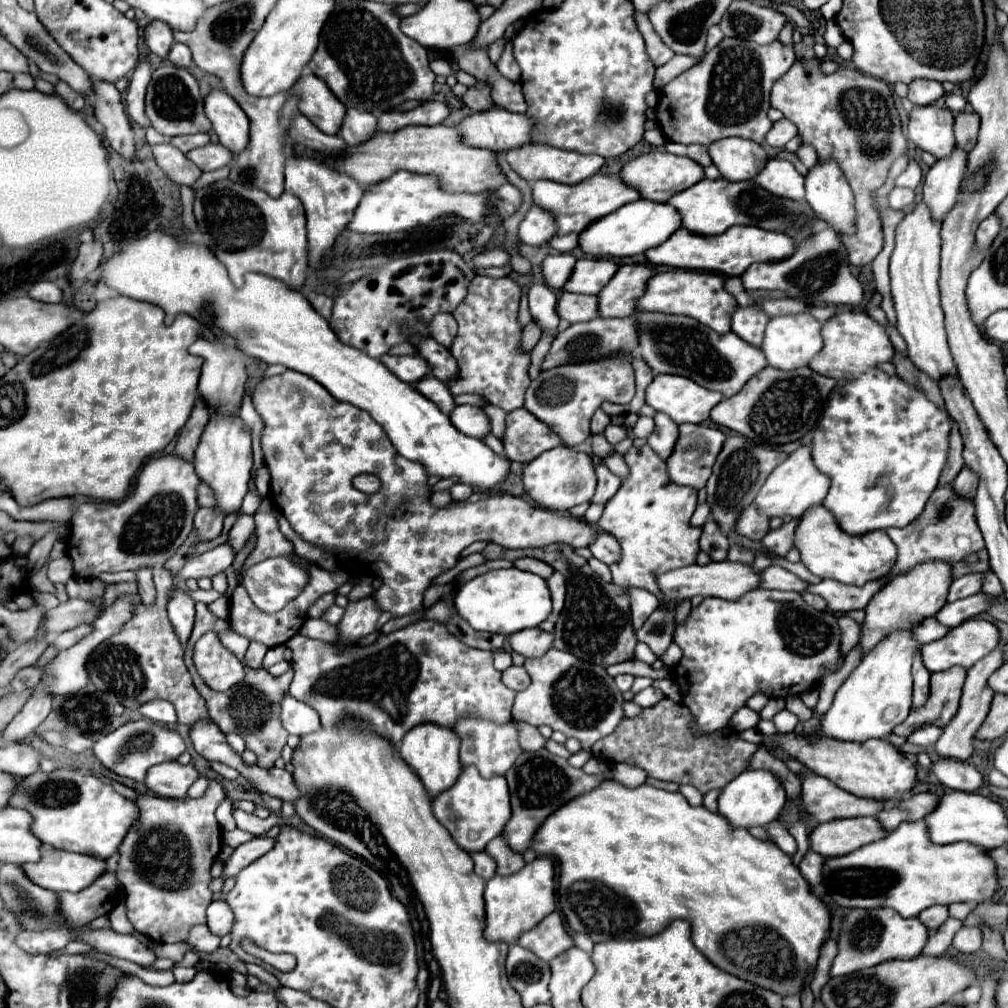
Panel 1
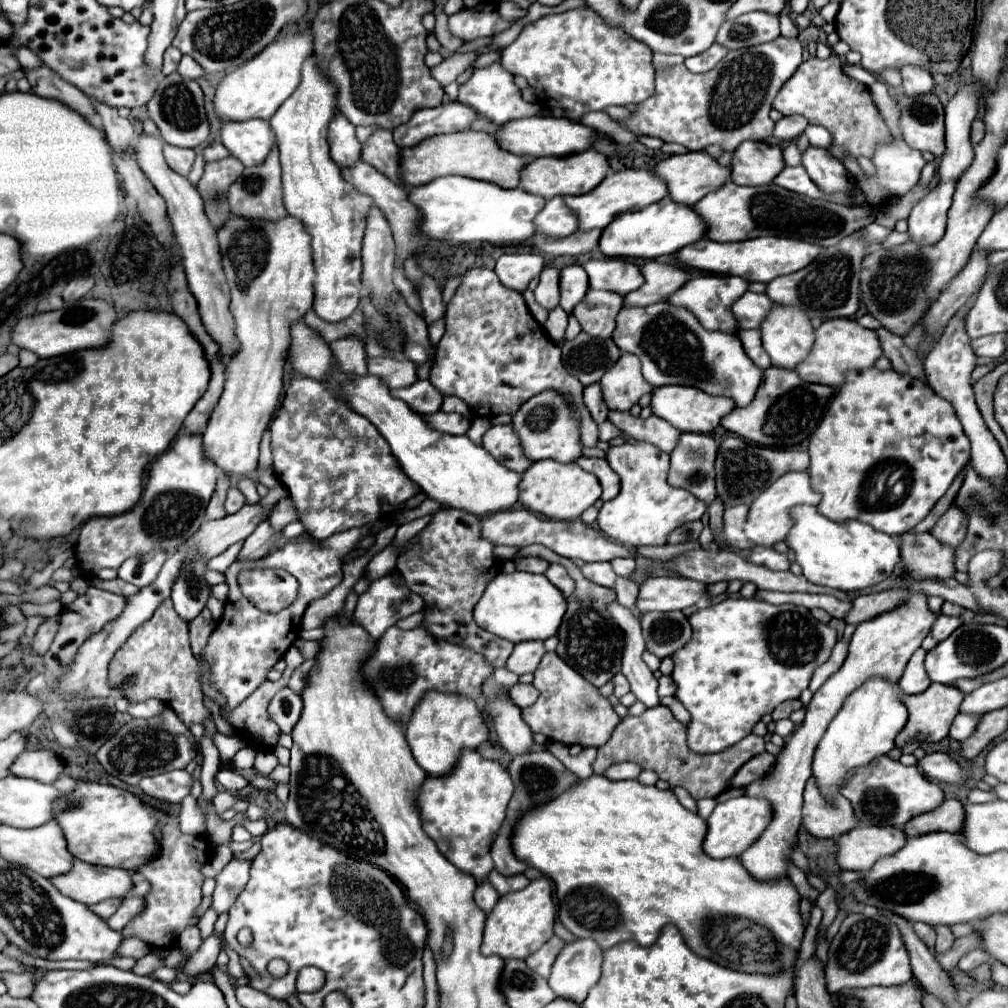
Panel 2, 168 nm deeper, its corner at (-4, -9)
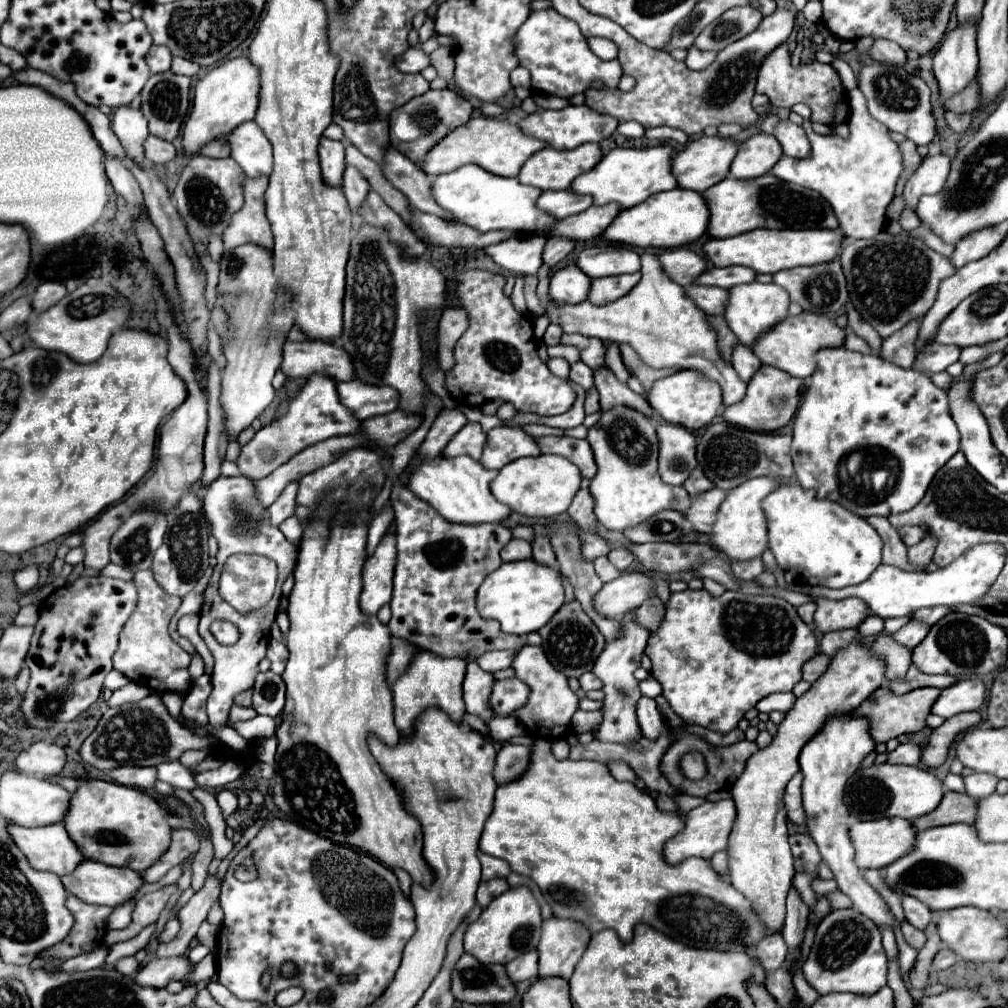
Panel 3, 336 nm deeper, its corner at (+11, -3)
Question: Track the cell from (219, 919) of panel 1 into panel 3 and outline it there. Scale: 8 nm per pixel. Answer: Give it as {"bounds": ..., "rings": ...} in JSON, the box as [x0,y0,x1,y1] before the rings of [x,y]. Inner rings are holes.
{"bounds":[135,955,193,987],"rings":[[[187,955],[177,957],[155,957],[147,965],[141,967],[135,981],[141,985],[153,985],[153,987],[165,987],[169,981],[185,981],[191,973],[193,965]]]}

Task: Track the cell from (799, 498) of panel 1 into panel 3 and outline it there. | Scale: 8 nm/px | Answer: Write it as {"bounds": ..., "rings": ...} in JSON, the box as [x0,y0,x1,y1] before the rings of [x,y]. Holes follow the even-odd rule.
{"bounds":[711,477,781,561],"rings":[[[757,477],[757,479],[745,481],[745,485],[739,485],[739,489],[733,489],[721,503],[721,509],[717,511],[711,545],[717,545],[717,549],[721,549],[721,553],[729,557],[729,561],[753,559],[765,551],[767,517],[761,505],[763,505],[763,497],[773,493],[777,487],[781,487],[781,483],[775,477]]]}

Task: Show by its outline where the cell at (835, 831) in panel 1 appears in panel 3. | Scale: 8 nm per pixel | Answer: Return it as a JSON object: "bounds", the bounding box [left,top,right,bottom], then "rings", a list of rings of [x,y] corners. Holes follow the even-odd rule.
{"bounds":[849,817,915,869],"rings":[[[891,817],[853,823],[849,837],[855,847],[855,863],[861,869],[883,869],[913,847],[915,831],[907,819]]]}

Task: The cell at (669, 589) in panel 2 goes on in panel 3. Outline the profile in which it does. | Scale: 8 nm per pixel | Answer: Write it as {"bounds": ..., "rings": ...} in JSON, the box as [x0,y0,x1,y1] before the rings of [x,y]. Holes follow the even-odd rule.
{"bounds":[595,573,657,619],"rings":[[[625,573],[603,585],[603,589],[595,597],[595,609],[605,617],[621,619],[629,609],[637,609],[639,605],[643,605],[647,599],[653,597],[657,597],[657,587],[647,573]]]}

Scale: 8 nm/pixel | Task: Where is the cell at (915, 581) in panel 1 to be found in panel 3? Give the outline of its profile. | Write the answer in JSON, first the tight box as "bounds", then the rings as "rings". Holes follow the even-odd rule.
{"bounds":[727,635,885,933],"rings":[[[857,635],[857,639],[853,639],[847,647],[839,649],[839,653],[831,659],[827,671],[811,685],[811,689],[807,693],[797,697],[791,711],[787,711],[785,719],[779,723],[773,741],[747,759],[745,771],[735,781],[735,785],[731,787],[731,795],[733,795],[733,801],[737,805],[737,821],[735,821],[733,831],[729,835],[729,847],[727,847],[729,879],[731,879],[731,885],[751,901],[753,909],[757,911],[757,915],[761,917],[761,921],[765,923],[769,933],[775,933],[775,931],[783,929],[785,899],[787,899],[787,893],[789,893],[791,879],[795,875],[793,857],[791,857],[789,841],[787,841],[787,811],[785,811],[785,805],[783,805],[783,793],[785,793],[785,787],[791,781],[791,777],[799,771],[799,763],[797,763],[799,751],[823,727],[823,721],[827,721],[827,717],[857,709],[857,705],[861,705],[861,701],[865,701],[865,697],[869,697],[877,687],[881,687],[883,679],[885,679],[885,661],[881,661],[881,657],[877,653],[873,653],[869,649],[869,645],[861,643],[859,637],[861,635]]]}

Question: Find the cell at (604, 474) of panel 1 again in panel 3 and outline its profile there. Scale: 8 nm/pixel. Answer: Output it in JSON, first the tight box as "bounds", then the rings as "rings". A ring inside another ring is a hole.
{"bounds":[537,437,597,479],"rings":[[[541,437],[537,439],[543,453],[553,453],[569,459],[581,469],[583,479],[593,479],[597,473],[597,463],[587,439],[573,439],[573,437]]]}

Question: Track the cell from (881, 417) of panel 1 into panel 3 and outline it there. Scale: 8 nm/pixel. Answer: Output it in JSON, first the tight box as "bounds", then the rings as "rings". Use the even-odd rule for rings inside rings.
{"bounds":[791,347,959,517],"rings":[[[843,347],[821,349],[817,371],[811,377],[805,399],[795,415],[791,459],[797,485],[813,489],[817,499],[829,499],[859,517],[889,517],[917,505],[935,473],[959,451],[959,429],[949,415],[947,393],[933,385],[929,375],[903,369],[877,355],[853,353]],[[885,471],[887,483],[873,485],[873,473]]]}

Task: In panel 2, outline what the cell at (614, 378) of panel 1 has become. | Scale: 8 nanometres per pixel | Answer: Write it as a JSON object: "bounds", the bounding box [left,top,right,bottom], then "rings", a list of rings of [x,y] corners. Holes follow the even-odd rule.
{"bounds":[512,391,582,463],"rings":[[[544,391],[544,393],[534,395],[532,399],[528,399],[520,407],[520,411],[514,415],[512,425],[520,439],[524,455],[530,461],[554,459],[560,463],[572,463],[582,455],[578,421],[572,415],[572,407],[568,407],[566,399],[562,395],[556,395],[556,391]]]}

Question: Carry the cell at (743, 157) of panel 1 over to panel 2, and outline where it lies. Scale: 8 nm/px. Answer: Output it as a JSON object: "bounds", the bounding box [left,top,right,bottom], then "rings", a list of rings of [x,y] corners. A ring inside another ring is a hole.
{"bounds":[732,141,784,185],"rings":[[[744,141],[734,153],[732,181],[738,185],[764,185],[770,183],[784,167],[780,145]]]}

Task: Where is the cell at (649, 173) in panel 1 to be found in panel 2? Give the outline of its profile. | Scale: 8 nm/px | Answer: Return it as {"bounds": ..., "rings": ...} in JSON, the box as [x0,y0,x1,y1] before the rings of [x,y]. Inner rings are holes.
{"bounds":[654,151,730,205],"rings":[[[690,151],[684,155],[672,155],[664,161],[660,161],[654,171],[668,183],[670,197],[676,203],[684,205],[696,205],[702,197],[706,197],[712,191],[718,191],[724,183],[730,181],[730,167],[722,167],[714,157],[710,157],[706,151]]]}

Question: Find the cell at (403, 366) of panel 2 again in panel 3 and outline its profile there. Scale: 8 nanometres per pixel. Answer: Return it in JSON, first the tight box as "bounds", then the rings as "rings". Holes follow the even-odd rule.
{"bounds":[281,341,353,381],"rings":[[[285,341],[281,371],[289,377],[309,377],[311,373],[329,373],[337,381],[353,381],[353,357],[333,343],[325,341]]]}

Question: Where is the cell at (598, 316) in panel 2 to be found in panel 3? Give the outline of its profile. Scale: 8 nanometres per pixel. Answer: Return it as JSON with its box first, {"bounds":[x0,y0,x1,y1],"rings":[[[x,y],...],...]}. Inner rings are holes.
{"bounds":[587,273,641,305],"rings":[[[641,273],[593,279],[587,301],[593,305],[607,305],[607,303],[623,297],[625,293],[629,293],[629,289],[633,289],[633,285],[637,285],[639,279],[641,279]]]}

